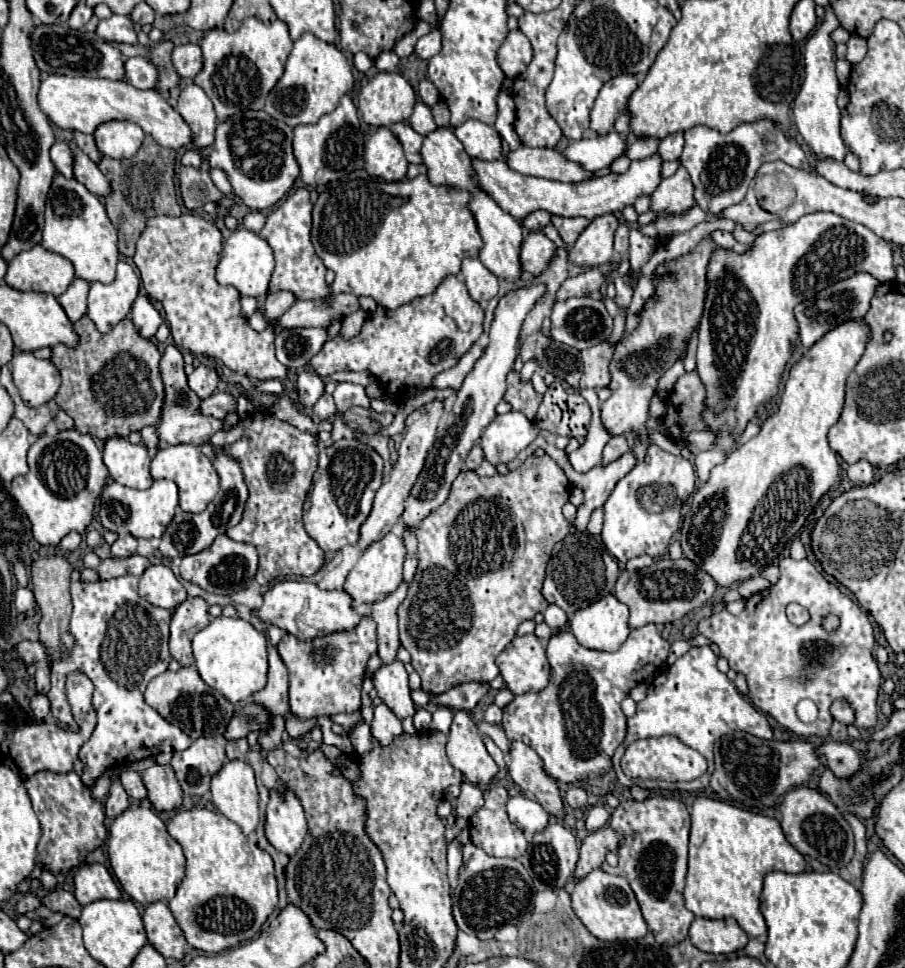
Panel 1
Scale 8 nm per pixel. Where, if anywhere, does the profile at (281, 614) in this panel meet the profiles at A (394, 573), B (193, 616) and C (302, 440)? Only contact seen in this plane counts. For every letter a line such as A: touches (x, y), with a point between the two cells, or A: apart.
A: touches (352, 600)
B: apart
C: touches (285, 577)

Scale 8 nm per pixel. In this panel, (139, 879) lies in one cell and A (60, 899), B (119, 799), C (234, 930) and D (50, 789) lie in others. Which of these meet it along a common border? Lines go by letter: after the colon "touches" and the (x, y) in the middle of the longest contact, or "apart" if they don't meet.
A: apart
B: touches (120, 813)
C: touches (183, 855)
D: touches (107, 834)

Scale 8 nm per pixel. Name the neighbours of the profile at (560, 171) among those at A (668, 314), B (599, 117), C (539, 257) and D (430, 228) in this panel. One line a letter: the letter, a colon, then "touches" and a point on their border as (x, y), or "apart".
A: apart
B: apart
C: apart
D: apart

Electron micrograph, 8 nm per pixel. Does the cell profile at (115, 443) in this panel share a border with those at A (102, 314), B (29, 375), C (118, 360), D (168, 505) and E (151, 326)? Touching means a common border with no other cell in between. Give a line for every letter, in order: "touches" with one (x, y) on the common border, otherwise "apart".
A: apart
B: apart
C: touches (117, 435)
D: touches (133, 487)
E: apart

